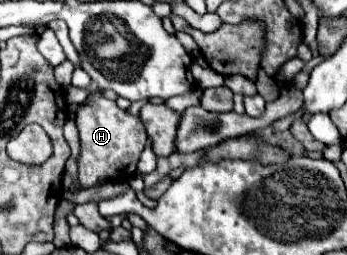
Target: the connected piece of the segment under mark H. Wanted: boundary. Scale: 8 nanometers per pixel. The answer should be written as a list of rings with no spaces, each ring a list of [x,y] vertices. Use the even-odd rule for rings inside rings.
[[[91,93],[91,101],[77,111],[77,129],[81,137],[79,149],[79,183],[83,189],[97,185],[99,181],[127,181],[137,171],[137,161],[145,149],[145,127],[139,117],[119,109],[115,101]]]

